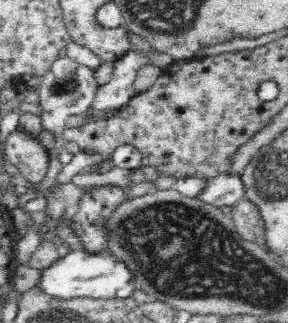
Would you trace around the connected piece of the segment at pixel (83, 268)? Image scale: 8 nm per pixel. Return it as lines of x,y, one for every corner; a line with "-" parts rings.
71,249
71,253
57,259
40,273
38,286
44,292
62,297
85,297
97,300
123,300
137,296
139,287
134,280
134,272
124,261
118,261
114,255
97,255

